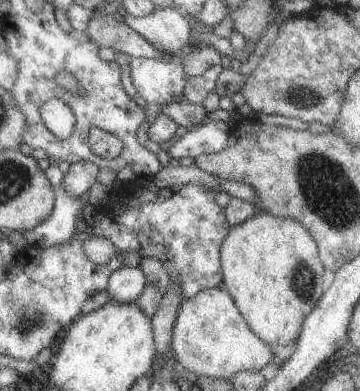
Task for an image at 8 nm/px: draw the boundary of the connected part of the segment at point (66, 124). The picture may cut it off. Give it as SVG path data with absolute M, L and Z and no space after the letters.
M50 99L43 102L39 108L39 117L56 138L65 139L72 132L75 118L63 100Z

